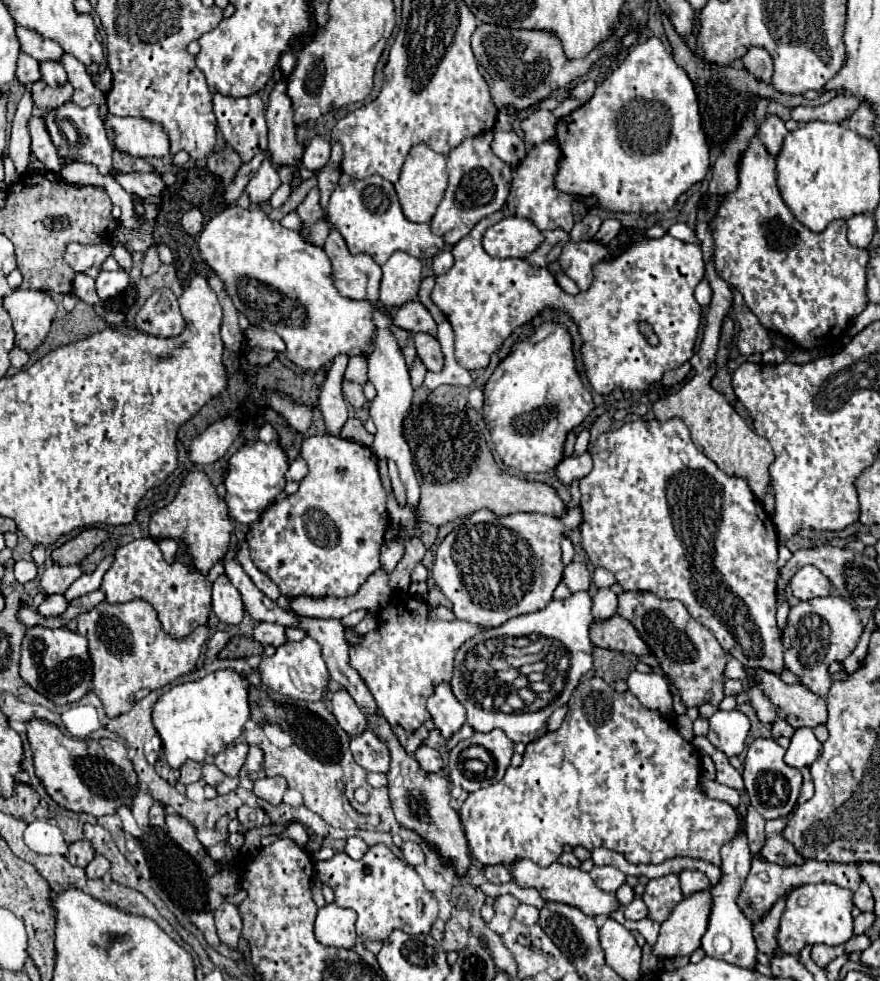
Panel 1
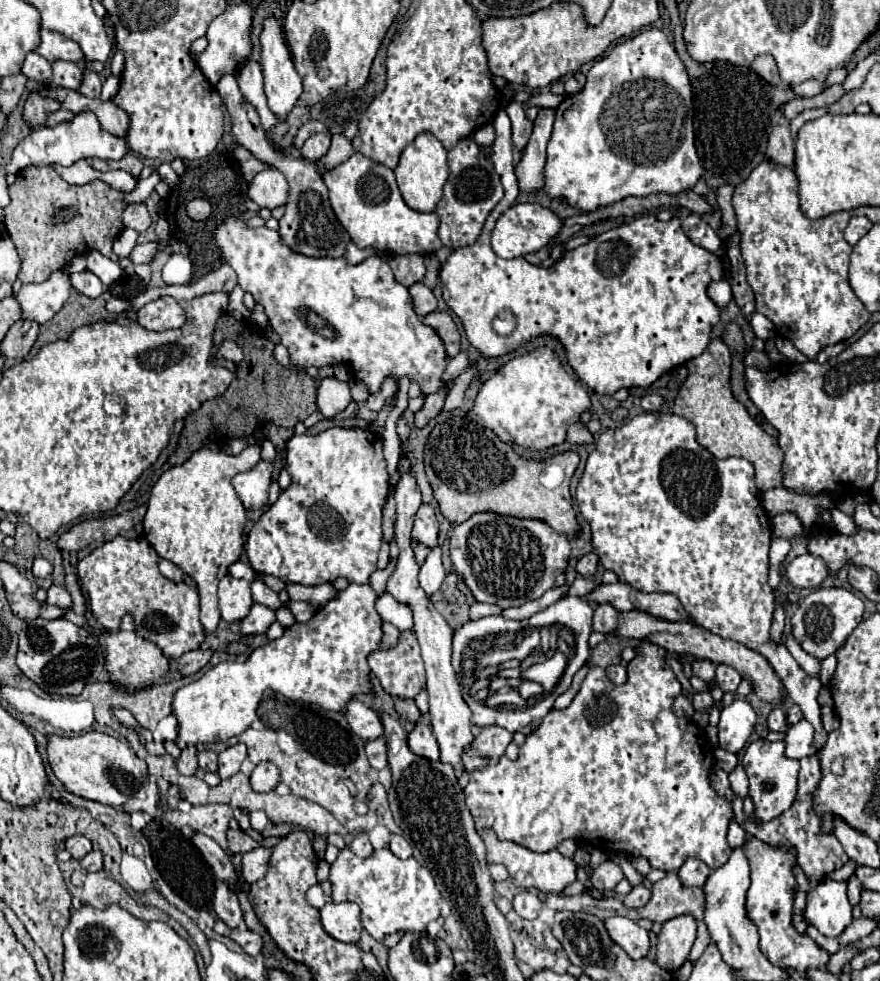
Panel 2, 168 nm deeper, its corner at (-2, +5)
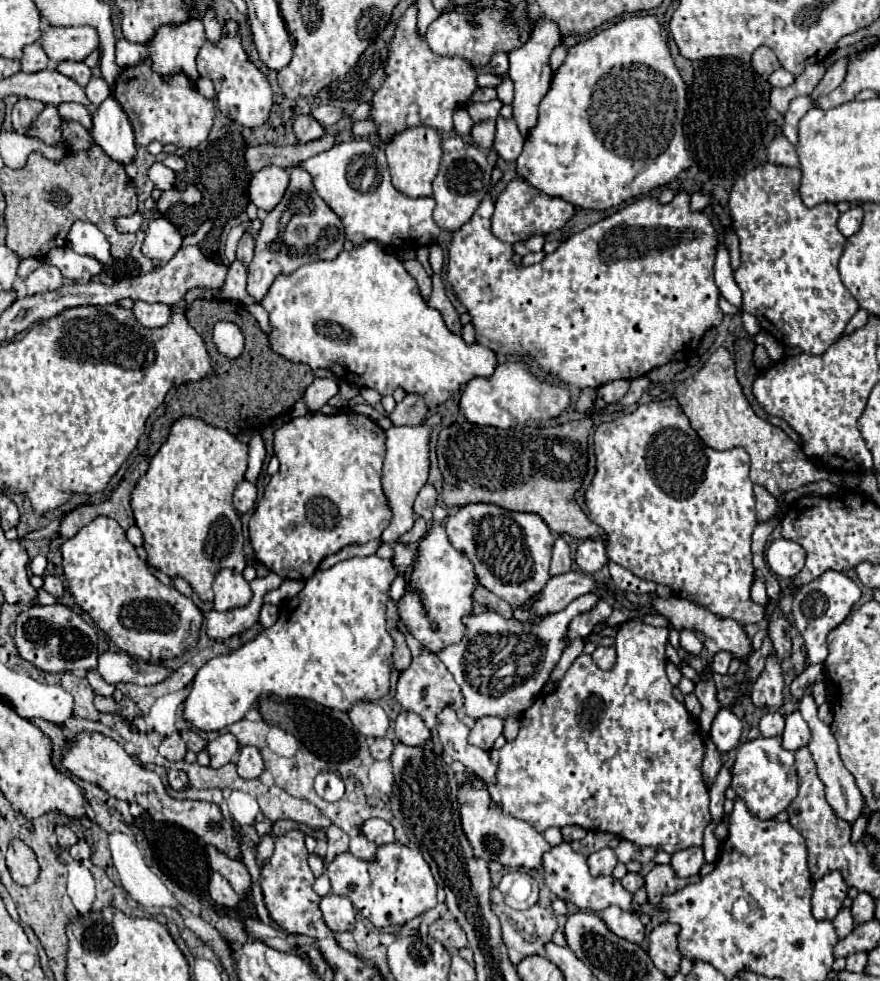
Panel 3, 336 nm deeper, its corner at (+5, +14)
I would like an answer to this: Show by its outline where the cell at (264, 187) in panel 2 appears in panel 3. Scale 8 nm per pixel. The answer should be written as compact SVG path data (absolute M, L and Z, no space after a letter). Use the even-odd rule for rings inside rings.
M266 166L264 170L256 172L250 180L250 188L248 188L248 194L250 194L250 200L270 212L272 208L278 206L280 198L284 196L284 190L288 188L288 172L284 168L278 168L278 166Z

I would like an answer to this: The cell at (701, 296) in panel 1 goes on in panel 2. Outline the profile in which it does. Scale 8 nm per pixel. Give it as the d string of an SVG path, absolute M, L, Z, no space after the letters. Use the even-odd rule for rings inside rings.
M719 279L719 281L711 281L707 285L707 295L713 303L717 305L727 305L731 301L731 287L727 283L727 279Z

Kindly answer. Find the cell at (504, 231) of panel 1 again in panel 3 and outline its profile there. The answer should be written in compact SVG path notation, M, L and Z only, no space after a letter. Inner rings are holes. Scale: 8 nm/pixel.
M516 178L516 180L508 182L508 186L500 192L500 196L494 202L492 232L508 244L524 242L530 236L536 236L536 234L544 236L552 230L562 228L574 216L574 210L576 210L574 204L570 204L562 198L550 198L550 196L542 194L540 190L536 190L528 180Z

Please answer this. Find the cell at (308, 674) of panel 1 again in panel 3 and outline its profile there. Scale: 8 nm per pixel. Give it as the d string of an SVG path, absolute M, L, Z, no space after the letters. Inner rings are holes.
M378 556L348 558L328 570L316 570L304 582L304 588L284 604L274 626L264 628L240 650L216 656L200 668L184 706L184 718L204 732L220 732L244 718L260 694L278 694L282 698L308 698L326 708L348 712L356 702L374 702L390 690L390 662L394 640L386 630L386 600L396 568L392 560Z

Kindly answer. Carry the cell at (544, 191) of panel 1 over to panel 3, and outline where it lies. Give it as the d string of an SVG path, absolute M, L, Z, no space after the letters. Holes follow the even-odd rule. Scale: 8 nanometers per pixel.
M538 18L532 24L532 32L528 42L510 52L510 70L508 76L512 76L514 82L514 102L512 102L512 118L518 124L518 130L522 132L522 136L528 134L528 130L536 124L538 118L538 104L544 98L544 94L550 88L550 80L552 80L552 68L548 64L548 58L552 54L552 50L562 42L560 36L560 28L556 26L556 22L546 20L546 18Z

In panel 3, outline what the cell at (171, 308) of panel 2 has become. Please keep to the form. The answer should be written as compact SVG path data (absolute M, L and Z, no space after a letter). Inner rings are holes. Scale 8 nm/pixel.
M136 302L132 312L134 312L136 320L146 328L166 326L170 320L170 314L172 314L172 310L164 304L146 304L146 302Z

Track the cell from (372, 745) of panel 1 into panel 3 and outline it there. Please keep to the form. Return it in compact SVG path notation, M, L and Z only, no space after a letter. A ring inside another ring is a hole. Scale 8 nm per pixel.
M374 738L370 744L370 754L376 760L388 760L392 756L394 750L394 742L390 738Z

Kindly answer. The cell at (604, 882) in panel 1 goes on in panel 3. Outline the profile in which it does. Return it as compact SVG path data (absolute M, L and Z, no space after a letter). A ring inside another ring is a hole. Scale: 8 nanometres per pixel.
M602 848L594 854L588 856L588 866L590 866L590 874L592 876L602 876L602 874L612 874L614 866L616 866L616 854L612 848Z

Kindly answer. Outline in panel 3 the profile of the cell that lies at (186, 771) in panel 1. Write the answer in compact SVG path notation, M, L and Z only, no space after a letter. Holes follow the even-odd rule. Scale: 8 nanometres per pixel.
M178 732L166 736L160 744L160 754L168 760L184 760L184 754L186 754L186 744L184 740L180 738Z

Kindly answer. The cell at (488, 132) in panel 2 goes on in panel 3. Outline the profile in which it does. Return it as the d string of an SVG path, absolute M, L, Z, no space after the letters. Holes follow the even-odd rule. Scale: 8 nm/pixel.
M464 108L456 110L456 114L454 114L454 132L458 136L464 136L464 134L470 134L472 126L474 126L474 122L472 122L470 114Z

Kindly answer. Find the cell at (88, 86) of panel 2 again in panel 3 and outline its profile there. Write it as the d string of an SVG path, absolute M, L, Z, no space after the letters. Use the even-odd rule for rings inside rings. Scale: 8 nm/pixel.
M92 78L92 82L86 86L86 96L90 100L90 110L96 110L100 102L104 102L110 96L110 88L104 82L104 78Z

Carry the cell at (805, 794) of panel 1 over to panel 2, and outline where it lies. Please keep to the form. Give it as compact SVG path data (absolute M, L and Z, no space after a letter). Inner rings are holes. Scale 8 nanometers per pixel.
M817 755L813 757L805 757L801 759L801 771L799 771L799 789L797 789L797 799L795 803L785 811L781 813L779 817L775 817L773 821L759 821L755 819L753 815L745 815L743 811L743 799L739 795L735 795L733 799L733 811L735 811L735 819L737 823L745 829L745 833L757 837L759 841L767 843L767 845L773 845L773 847L781 847L781 849L795 849L795 855L797 855L797 863L801 865L801 869L805 871L805 875L811 879L811 881L819 881L823 875L835 871L835 869L841 869L845 863L847 863L847 855L841 847L841 843L835 839L835 835L825 835L821 833L819 829L819 819L817 815L813 813L813 803L811 803L811 795L817 787L821 779L821 769L819 769L819 759Z

